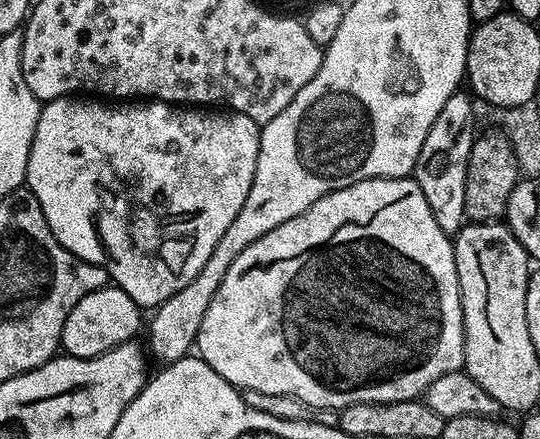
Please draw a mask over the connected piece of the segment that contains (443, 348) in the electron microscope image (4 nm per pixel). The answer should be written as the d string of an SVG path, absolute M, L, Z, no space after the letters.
M377 177L376 179L364 179L360 183L352 183L348 187L324 195L300 215L272 227L272 231L268 231L263 237L257 237L248 247L244 247L244 251L240 251L240 255L236 255L232 267L228 267L228 271L224 275L224 283L220 283L220 287L216 287L216 295L212 295L212 303L208 303L204 323L200 323L196 353L203 361L210 364L212 371L219 373L229 385L235 386L239 390L251 389L254 393L267 393L270 397L295 397L296 400L303 401L304 404L311 405L314 409L341 411L356 403L372 403L373 401L388 403L389 401L412 401L421 398L425 394L426 388L432 383L436 383L436 379L440 379L440 375L457 373L463 368L465 338L462 333L462 296L458 290L453 240L443 231L440 223L436 223L436 215L432 215L432 207L428 207L428 199L424 199L424 191L420 191L420 187L413 179L410 177Z

